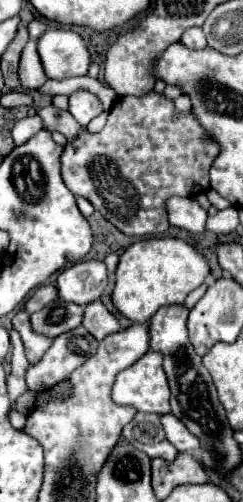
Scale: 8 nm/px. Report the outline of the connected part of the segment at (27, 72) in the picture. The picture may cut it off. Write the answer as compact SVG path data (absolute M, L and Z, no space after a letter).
M28 40L28 44L22 50L22 58L20 58L20 80L24 88L40 88L48 76L42 68L38 50L36 50L36 40Z

